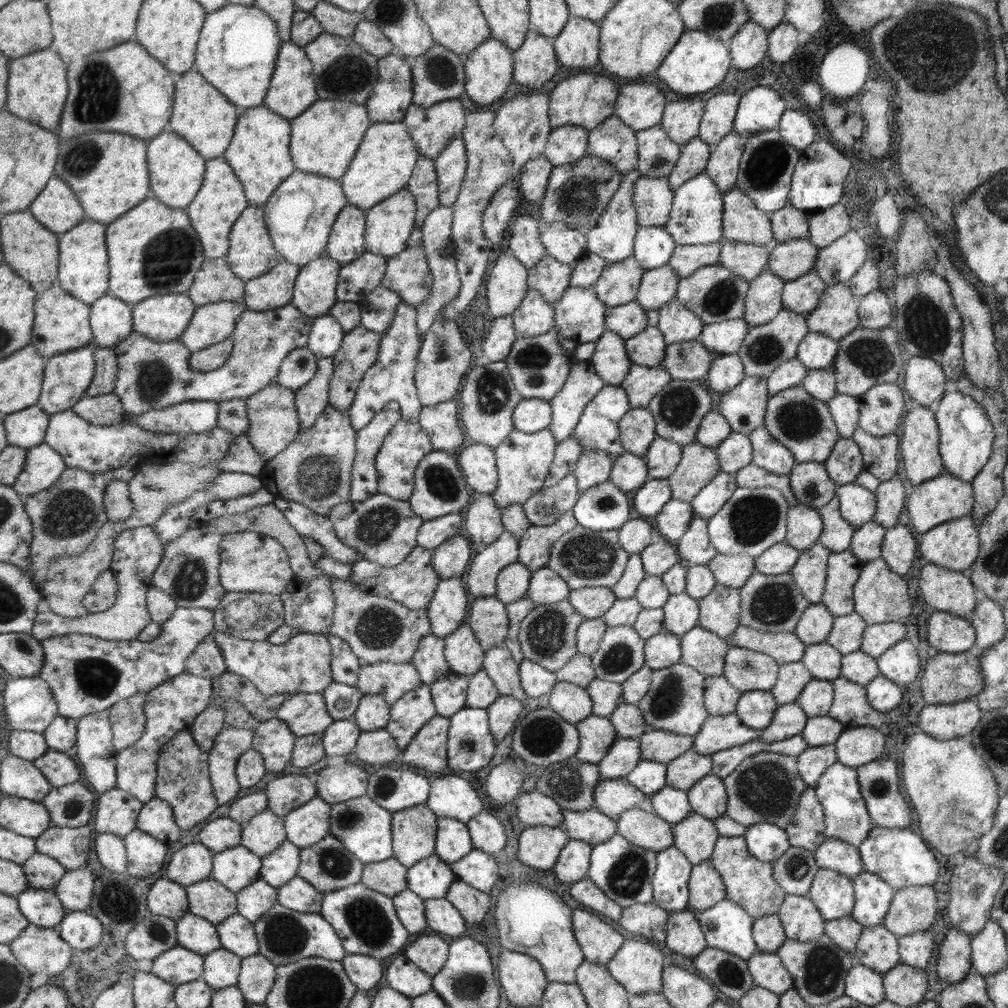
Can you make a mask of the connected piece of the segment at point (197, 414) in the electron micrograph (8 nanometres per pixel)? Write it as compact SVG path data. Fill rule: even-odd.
M187 401L167 408L153 408L137 417L137 422L148 431L158 433L202 433L217 427L219 407L220 403L215 401Z

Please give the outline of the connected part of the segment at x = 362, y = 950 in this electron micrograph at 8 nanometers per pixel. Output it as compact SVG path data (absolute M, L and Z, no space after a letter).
M362 882L325 893L321 914L338 930L348 954L388 959L399 955L411 938L410 931L398 917L394 897L381 894Z

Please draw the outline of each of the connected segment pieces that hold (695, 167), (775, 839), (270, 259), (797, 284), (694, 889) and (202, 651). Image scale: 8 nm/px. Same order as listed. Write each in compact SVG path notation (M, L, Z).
M699 137L693 138L682 146L681 158L674 172L670 174L670 185L674 190L686 184L688 180L699 176L704 172L707 156L709 155L709 146Z
M766 822L747 826L742 837L746 841L746 849L761 862L771 863L790 847L785 831Z
M249 205L234 224L230 234L230 252L226 256L234 273L246 281L262 277L274 269L283 258L275 248L269 227L266 225L264 207Z
M813 270L795 280L788 280L783 283L781 290L782 308L805 315L817 306L817 299L823 293L824 287L824 282Z
M709 859L694 866L690 876L690 908L705 910L726 898L725 884Z
M215 633L197 646L194 653L187 659L184 672L208 679L228 672L225 657L221 647L217 644Z

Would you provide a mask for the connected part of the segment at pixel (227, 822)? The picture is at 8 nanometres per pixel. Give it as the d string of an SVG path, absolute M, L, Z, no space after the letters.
M219 817L207 823L199 832L200 842L215 853L242 844L243 825L231 817Z

